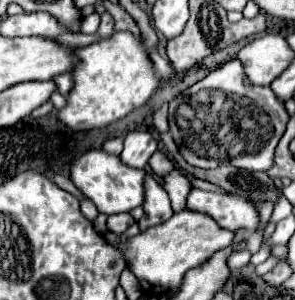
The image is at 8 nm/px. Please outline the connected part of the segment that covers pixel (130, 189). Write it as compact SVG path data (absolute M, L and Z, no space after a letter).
M89 150L71 166L73 184L85 194L85 198L93 200L99 212L119 214L129 212L143 204L145 200L145 170L131 168L121 162L119 156L111 156L103 150Z

